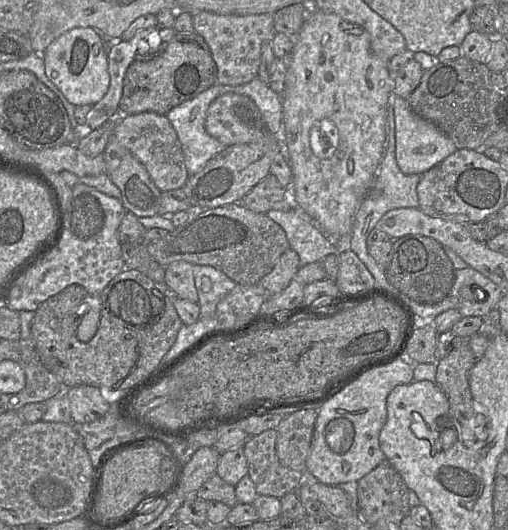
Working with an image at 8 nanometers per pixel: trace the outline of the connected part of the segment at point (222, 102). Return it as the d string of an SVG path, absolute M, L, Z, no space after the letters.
M226 93L211 103L205 129L227 147L256 142L273 135L254 101L235 93Z

